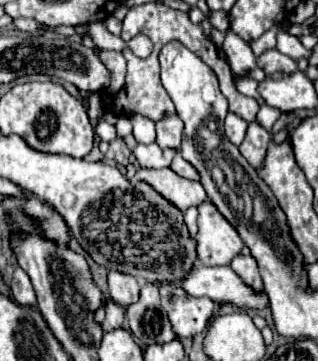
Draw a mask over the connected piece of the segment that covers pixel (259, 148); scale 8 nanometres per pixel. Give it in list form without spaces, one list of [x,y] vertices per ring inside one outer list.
[[[252,121],[252,123],[248,125],[246,137],[244,137],[244,141],[240,143],[238,149],[240,149],[240,153],[244,155],[244,159],[246,159],[252,167],[260,167],[270,139],[272,139],[272,135],[270,135],[258,121]]]

